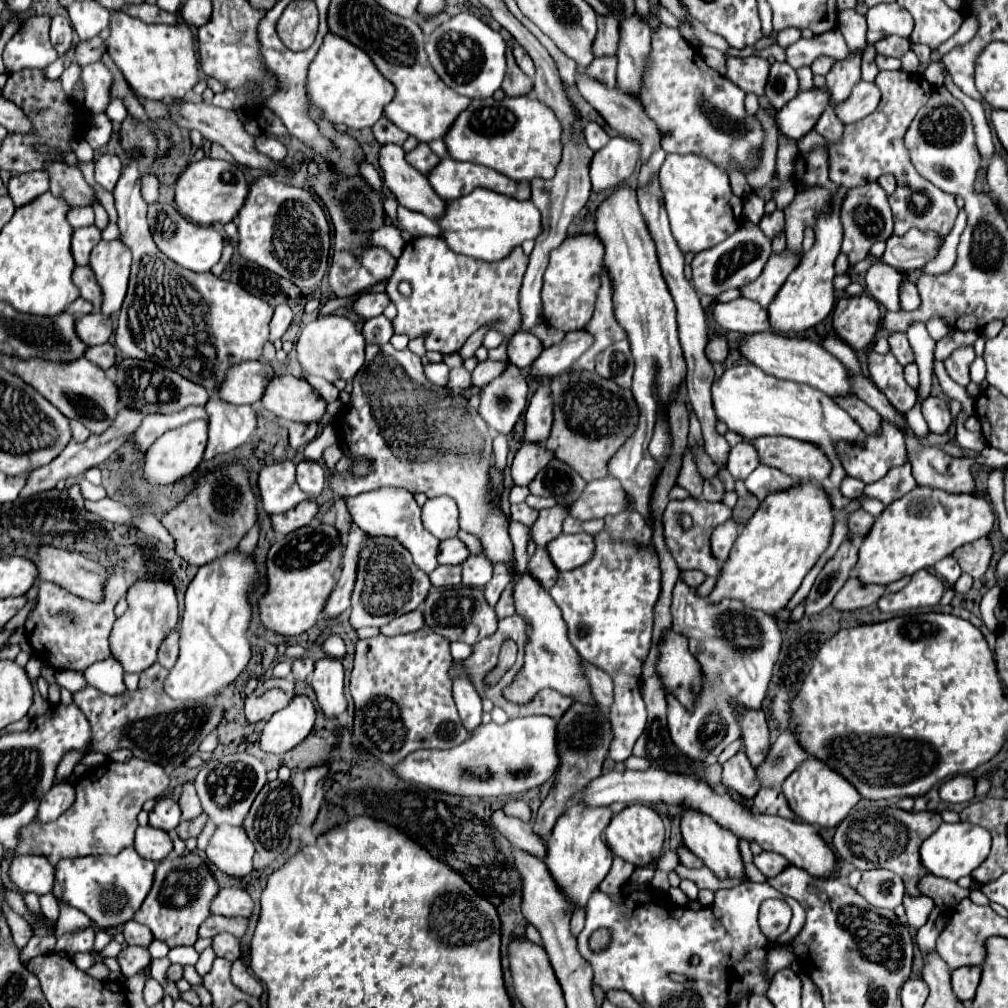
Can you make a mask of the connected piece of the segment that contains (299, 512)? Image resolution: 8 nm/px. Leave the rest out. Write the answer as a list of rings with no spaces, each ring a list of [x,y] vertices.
[[[305,500],[283,514],[273,514],[271,528],[275,534],[289,534],[289,532],[309,524],[315,518],[315,514],[317,514],[317,504],[313,500]]]

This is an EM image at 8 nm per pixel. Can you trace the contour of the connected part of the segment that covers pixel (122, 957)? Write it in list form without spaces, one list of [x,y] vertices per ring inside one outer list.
[[[125,946],[119,952],[117,962],[121,966],[121,974],[125,978],[129,978],[129,976],[135,976],[137,970],[143,970],[143,968],[149,966],[151,954],[149,954],[147,948],[141,948],[141,946]]]

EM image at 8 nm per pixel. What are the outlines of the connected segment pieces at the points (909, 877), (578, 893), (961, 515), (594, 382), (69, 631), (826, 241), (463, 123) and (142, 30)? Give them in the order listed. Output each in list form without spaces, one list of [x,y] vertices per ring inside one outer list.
[[[875,806],[865,810],[853,810],[839,826],[833,836],[833,848],[839,860],[853,864],[857,870],[865,872],[871,868],[885,868],[901,876],[907,896],[921,896],[919,882],[927,874],[919,858],[919,848],[925,838],[929,838],[939,826],[941,816],[937,812],[905,812],[893,806]]]
[[[609,808],[589,810],[589,814],[577,814],[577,810],[567,810],[567,814],[557,820],[547,840],[545,866],[565,900],[571,904],[571,912],[587,904],[589,896],[597,890],[597,886],[611,870],[613,854],[609,854],[609,848],[603,842],[603,830],[607,828],[611,816],[613,814]]]
[[[917,486],[903,498],[885,506],[881,516],[877,516],[869,534],[861,542],[859,560],[853,566],[853,572],[863,586],[887,586],[903,576],[911,576],[917,570],[937,564],[963,544],[987,538],[993,524],[995,514],[985,498],[971,494],[945,494],[943,490]]]
[[[581,368],[551,376],[547,378],[547,384],[553,398],[553,428],[551,436],[545,440],[545,448],[551,450],[557,460],[571,466],[585,482],[605,478],[605,462],[617,452],[621,442],[629,438],[633,426],[637,426],[639,410],[631,390]]]
[[[111,576],[105,602],[93,604],[83,598],[73,598],[73,594],[53,582],[39,582],[37,604],[25,620],[25,636],[33,648],[33,656],[55,670],[87,670],[91,664],[109,658],[109,634],[115,622],[113,608],[127,588],[127,578]]]
[[[839,188],[837,196],[833,196],[833,214],[829,214],[829,218],[821,218],[821,222],[817,222],[817,226],[815,226],[815,236],[817,236],[815,246],[801,256],[801,262],[797,264],[797,268],[789,274],[789,278],[785,280],[785,284],[781,286],[781,290],[777,292],[773,302],[767,306],[771,330],[803,332],[803,330],[811,328],[813,324],[823,322],[827,318],[827,314],[831,312],[833,302],[835,302],[833,262],[835,262],[837,254],[841,252],[841,240],[843,240],[843,230],[841,230],[837,210],[839,210],[839,200],[845,196],[845,190],[847,188]]]
[[[517,96],[517,98],[475,98],[471,104],[457,116],[449,132],[445,134],[445,146],[447,154],[453,160],[463,160],[463,162],[473,162],[473,164],[483,164],[487,168],[493,168],[511,180],[533,180],[537,176],[541,178],[553,178],[557,160],[561,156],[561,124],[553,110],[539,102],[535,96]]]
[[[117,12],[111,14],[109,28],[111,36],[105,42],[107,54],[113,58],[115,66],[123,72],[127,84],[137,96],[149,100],[183,98],[199,82],[193,32],[185,22],[175,26],[145,24],[139,18],[129,18],[125,12]]]

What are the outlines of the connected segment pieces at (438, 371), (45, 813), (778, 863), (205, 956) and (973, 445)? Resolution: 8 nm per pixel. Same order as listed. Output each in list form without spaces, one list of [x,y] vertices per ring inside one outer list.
[[[439,362],[439,364],[427,364],[427,366],[423,366],[423,372],[425,372],[425,376],[427,376],[427,380],[429,382],[433,382],[435,386],[445,386],[445,382],[447,382],[447,374],[449,374],[449,368],[443,364],[443,362]]]
[[[55,784],[39,802],[37,820],[53,822],[57,820],[75,800],[75,790],[71,784]]]
[[[763,852],[763,854],[755,856],[753,864],[755,864],[767,878],[777,876],[779,872],[783,872],[783,870],[789,866],[789,862],[787,862],[781,854],[775,854],[775,852]]]
[[[205,948],[205,950],[201,952],[201,956],[199,956],[199,962],[195,964],[195,968],[197,968],[199,976],[203,976],[203,974],[207,974],[207,970],[211,970],[213,958],[215,958],[215,954],[213,954],[213,950],[211,950],[211,948]]]
[[[959,414],[955,440],[957,440],[957,444],[959,444],[963,450],[977,450],[977,452],[981,452],[981,450],[987,446],[987,442],[985,442],[985,438],[983,438],[981,434],[973,434],[973,432],[969,432],[969,430],[963,428],[963,420],[965,420],[965,418],[967,418],[967,414]]]

